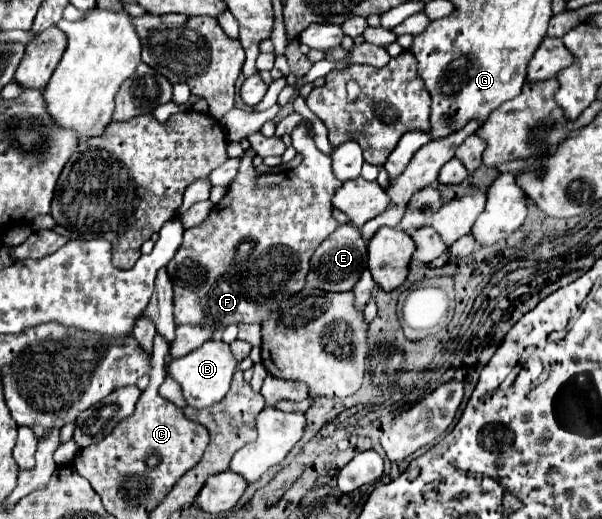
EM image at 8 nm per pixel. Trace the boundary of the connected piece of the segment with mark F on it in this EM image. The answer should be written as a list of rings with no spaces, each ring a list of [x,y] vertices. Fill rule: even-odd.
[[[300,124],[300,148],[304,148],[304,160],[302,160],[302,164],[300,164],[298,168],[286,170],[286,172],[278,172],[278,174],[260,174],[260,176],[254,172],[254,166],[252,166],[252,156],[257,154],[254,150],[248,150],[248,152],[244,154],[244,158],[242,158],[238,176],[234,178],[232,186],[230,186],[228,192],[226,192],[226,196],[216,204],[216,208],[208,214],[208,218],[206,218],[200,226],[184,230],[184,242],[182,242],[182,246],[178,248],[178,252],[176,252],[176,256],[172,258],[172,262],[168,262],[168,274],[170,274],[172,286],[174,286],[174,322],[176,322],[176,326],[182,326],[182,324],[192,324],[192,326],[196,326],[196,324],[200,324],[200,326],[204,326],[204,328],[212,328],[212,330],[222,332],[222,330],[224,330],[226,326],[230,326],[230,324],[240,324],[240,322],[244,322],[244,324],[252,324],[252,322],[262,324],[262,322],[280,306],[280,302],[282,302],[284,298],[290,298],[292,294],[298,294],[298,292],[304,288],[304,282],[306,282],[306,276],[308,276],[308,262],[310,262],[314,250],[316,250],[316,248],[336,230],[336,226],[338,226],[338,222],[332,218],[332,204],[330,204],[330,200],[332,200],[336,188],[338,188],[342,182],[332,174],[330,156],[322,154],[322,152],[314,146],[314,140],[308,136],[308,130],[306,130],[304,124]],[[242,240],[252,242],[254,248],[252,248],[250,256],[248,256],[244,262],[238,262],[238,260],[236,260],[236,254],[238,254],[238,244],[240,244]]]

